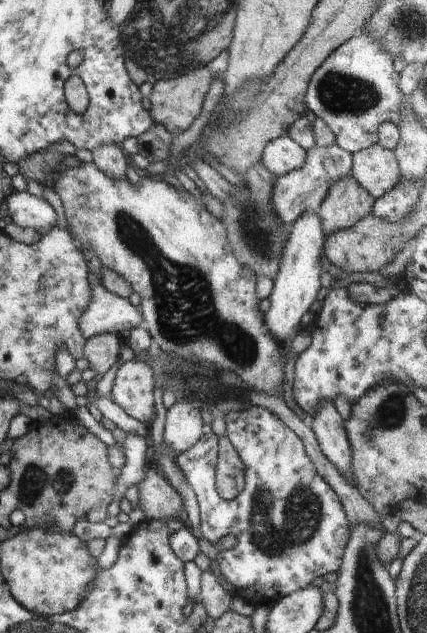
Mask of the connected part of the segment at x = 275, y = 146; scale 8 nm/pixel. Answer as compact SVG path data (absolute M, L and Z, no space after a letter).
M288 135L274 138L265 146L261 158L263 166L273 174L280 177L292 170L305 166L307 160L306 150Z

